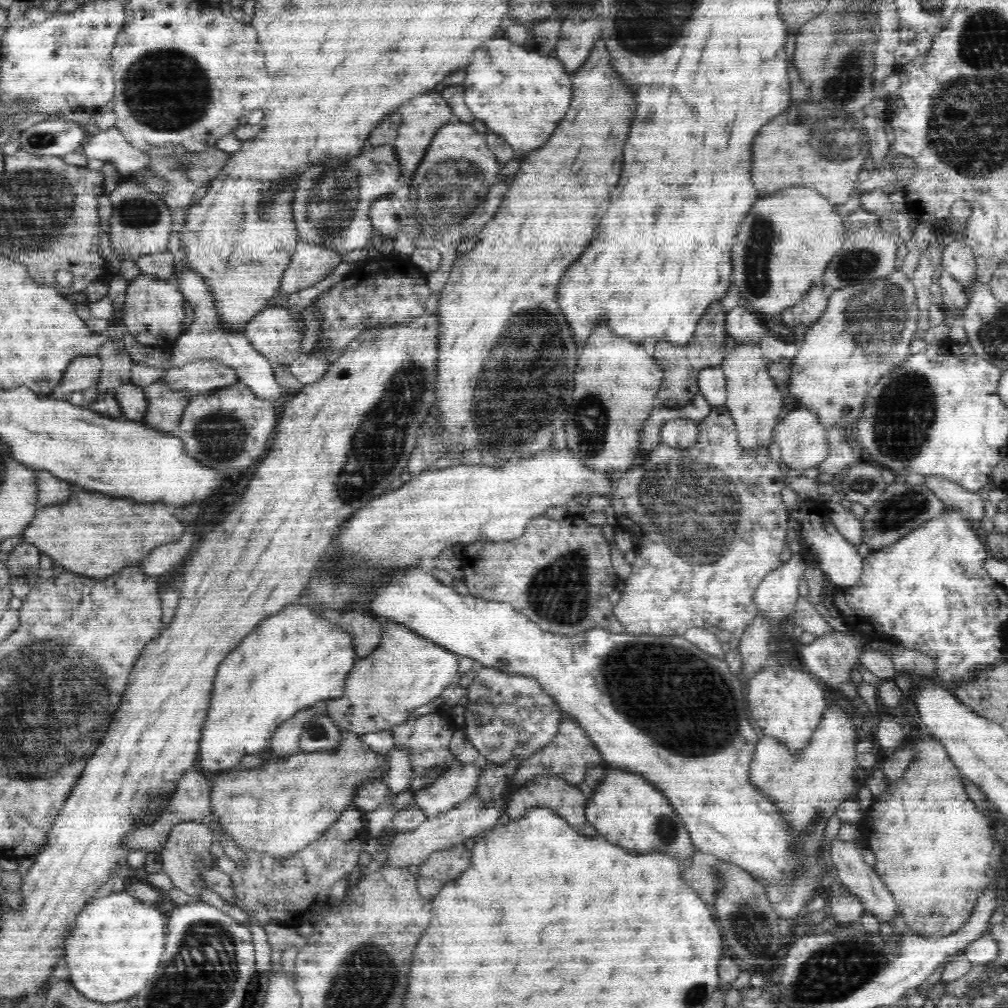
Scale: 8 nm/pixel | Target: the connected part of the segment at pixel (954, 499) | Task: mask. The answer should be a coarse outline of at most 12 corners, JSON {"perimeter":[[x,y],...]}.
{"perimeter":[[926,477],[925,485],[974,526],[984,517],[980,493],[954,481]]}

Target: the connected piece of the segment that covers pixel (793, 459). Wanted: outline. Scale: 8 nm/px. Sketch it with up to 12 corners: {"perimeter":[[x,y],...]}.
{"perimeter":[[799,406],[775,430],[788,472],[813,473],[829,455],[826,428]]}

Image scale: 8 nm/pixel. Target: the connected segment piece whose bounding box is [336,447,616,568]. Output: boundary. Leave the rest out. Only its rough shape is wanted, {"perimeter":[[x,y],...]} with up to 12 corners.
{"perimeter":[[564,450],[446,464],[373,498],[337,546],[385,568],[520,538],[612,474]]}

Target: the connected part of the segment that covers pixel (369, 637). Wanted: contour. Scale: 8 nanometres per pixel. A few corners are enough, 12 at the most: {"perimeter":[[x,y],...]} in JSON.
{"perimeter":[[358,609],[328,614],[349,632],[356,658],[370,656],[383,623]]}

